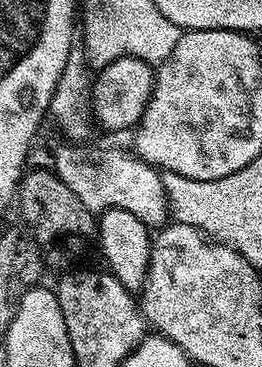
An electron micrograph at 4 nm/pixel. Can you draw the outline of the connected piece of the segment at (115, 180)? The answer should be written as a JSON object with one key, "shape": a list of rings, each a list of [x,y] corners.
{"shape":[[[63,142],[56,150],[53,171],[61,178],[61,182],[65,182],[65,186],[69,186],[69,190],[73,190],[73,194],[77,194],[77,198],[81,198],[81,202],[85,202],[85,206],[93,213],[101,213],[107,208],[129,210],[129,214],[141,218],[141,222],[149,226],[166,225],[169,220],[167,191],[160,173],[130,151],[118,152],[115,148],[94,148],[93,145],[91,142]]]}

